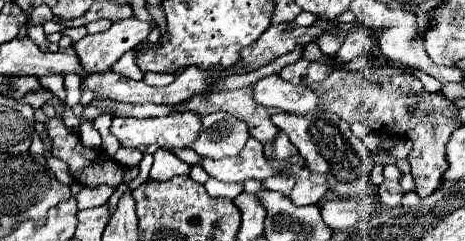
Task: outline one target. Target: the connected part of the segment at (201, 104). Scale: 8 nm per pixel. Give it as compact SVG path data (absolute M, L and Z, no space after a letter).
M236 89L236 91L218 91L218 93L206 93L196 95L190 101L184 101L176 105L176 111L194 111L200 117L210 115L214 111L224 111L234 115L236 119L244 121L250 129L250 135L258 139L260 143L272 143L278 129L270 121L270 115L280 113L278 109L266 109L258 105L252 99L252 89Z

